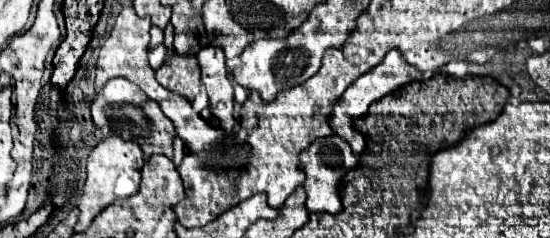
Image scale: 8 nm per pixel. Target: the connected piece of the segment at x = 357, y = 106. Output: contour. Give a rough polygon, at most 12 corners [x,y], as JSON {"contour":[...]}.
{"contour":[[397,50],[345,90],[329,116],[359,158],[365,136],[353,128],[373,102],[423,78]]}

